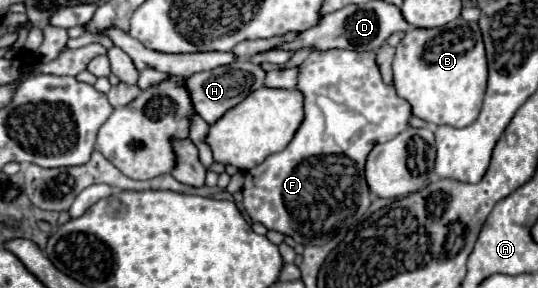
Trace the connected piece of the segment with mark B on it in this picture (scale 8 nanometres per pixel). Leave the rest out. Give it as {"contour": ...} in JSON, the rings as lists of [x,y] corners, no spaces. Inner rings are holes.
{"contour":[[[456,19],[436,31],[410,29],[396,45],[394,87],[412,107],[412,115],[426,123],[468,127],[476,121],[486,91],[486,53],[478,23]]]}

